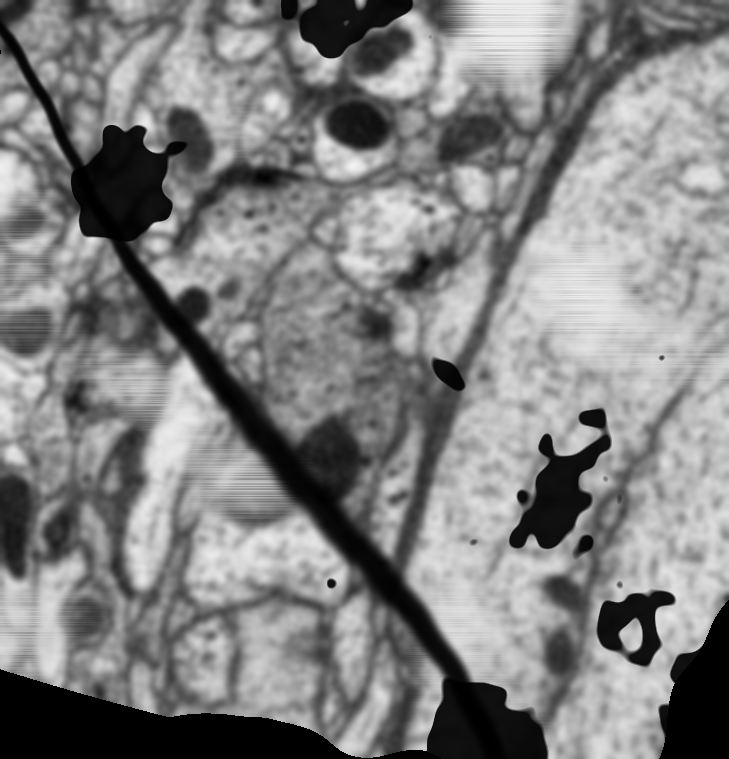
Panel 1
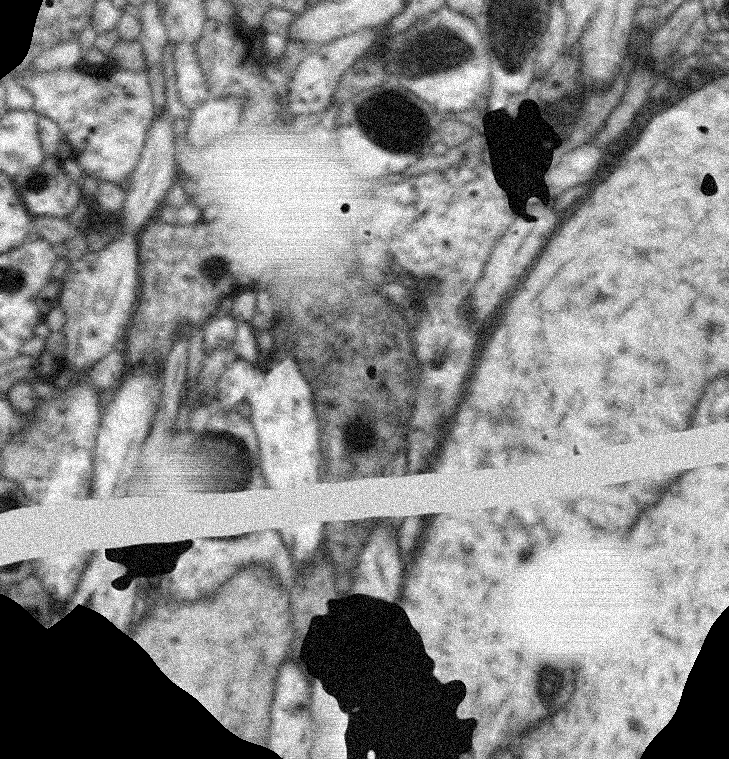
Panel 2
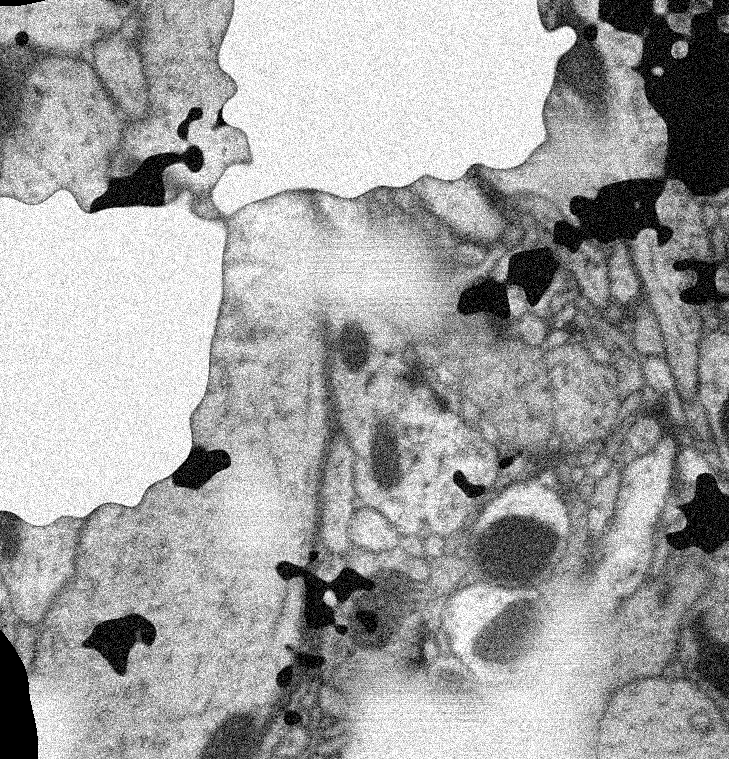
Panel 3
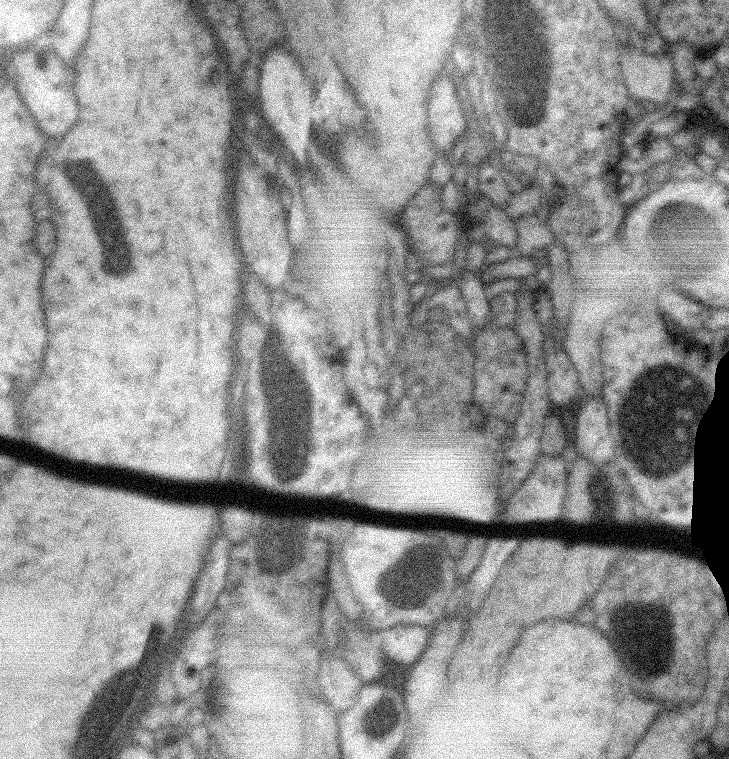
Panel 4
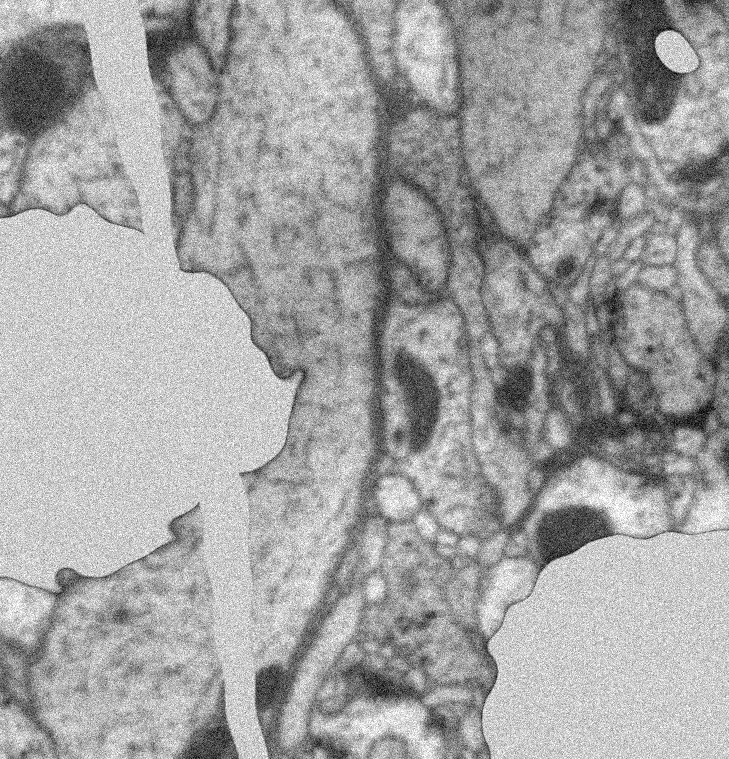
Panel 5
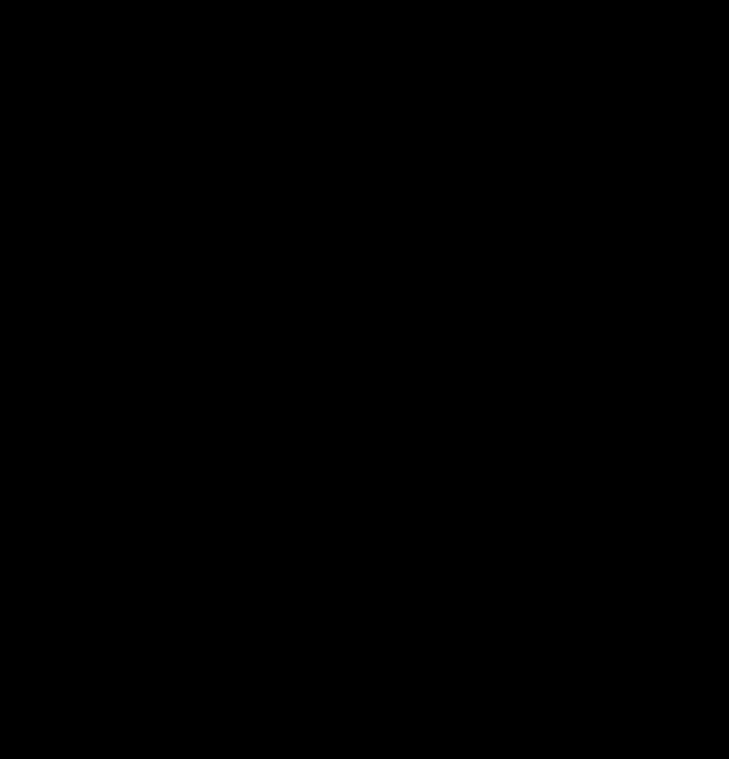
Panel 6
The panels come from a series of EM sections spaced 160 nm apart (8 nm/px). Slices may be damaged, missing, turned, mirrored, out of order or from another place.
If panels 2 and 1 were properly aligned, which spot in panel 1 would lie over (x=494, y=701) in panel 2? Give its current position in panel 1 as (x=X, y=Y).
(x=506, y=660)

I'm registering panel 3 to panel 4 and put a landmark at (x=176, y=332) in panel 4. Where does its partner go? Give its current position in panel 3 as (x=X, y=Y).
(x=275, y=331)

